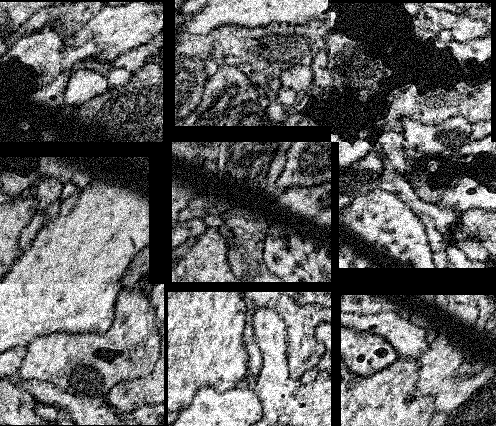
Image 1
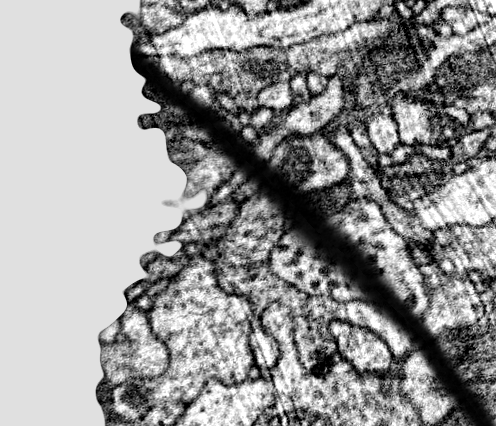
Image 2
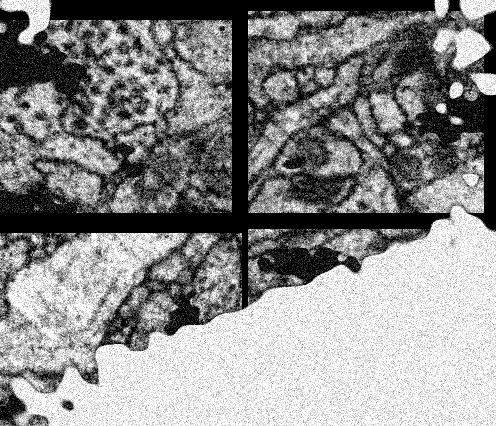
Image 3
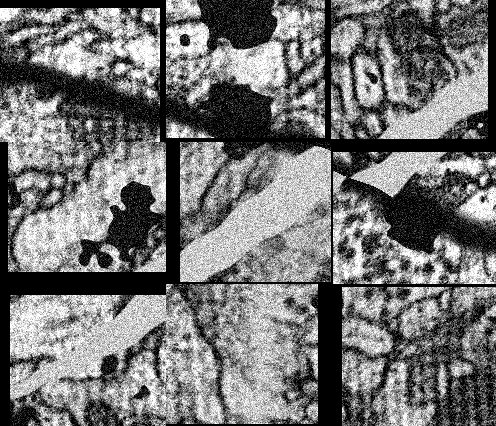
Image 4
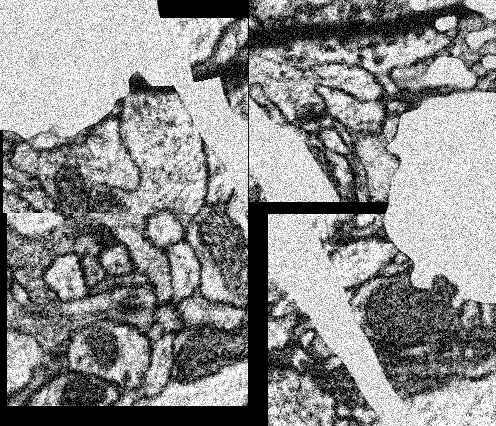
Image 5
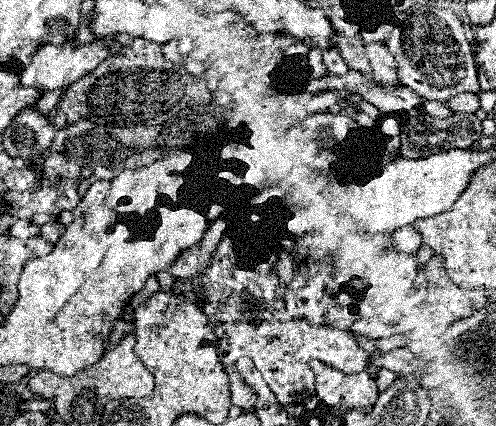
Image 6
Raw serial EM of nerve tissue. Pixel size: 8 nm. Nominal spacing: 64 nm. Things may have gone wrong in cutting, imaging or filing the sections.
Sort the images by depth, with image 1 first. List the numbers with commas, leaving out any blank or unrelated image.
1, 2, 3, 4, 5, 6

